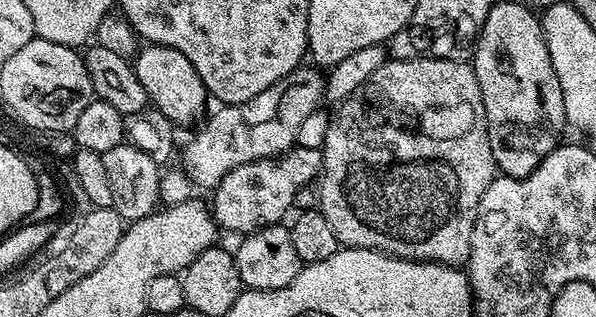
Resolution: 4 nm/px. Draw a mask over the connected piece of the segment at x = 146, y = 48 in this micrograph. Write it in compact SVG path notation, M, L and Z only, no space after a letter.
M144 44L137 49L134 65L138 80L142 80L142 88L146 88L149 103L162 112L162 116L166 116L166 120L170 120L173 126L188 126L200 113L205 113L204 105L210 102L209 92L198 72L194 72L194 64L190 64L182 52L169 46Z

